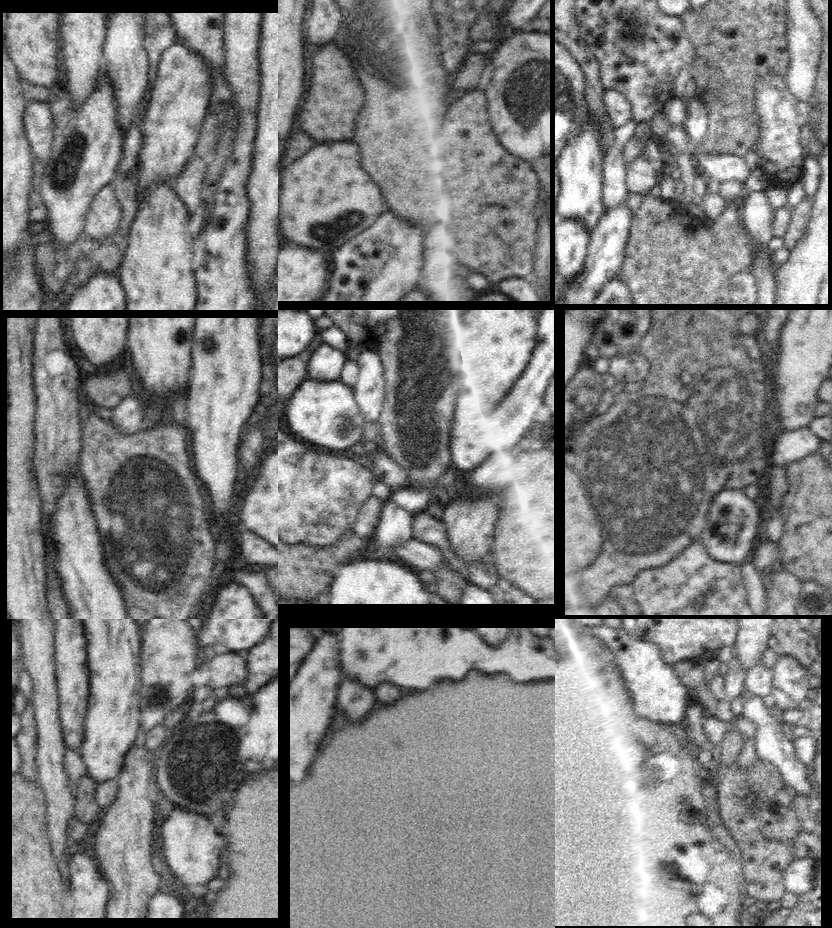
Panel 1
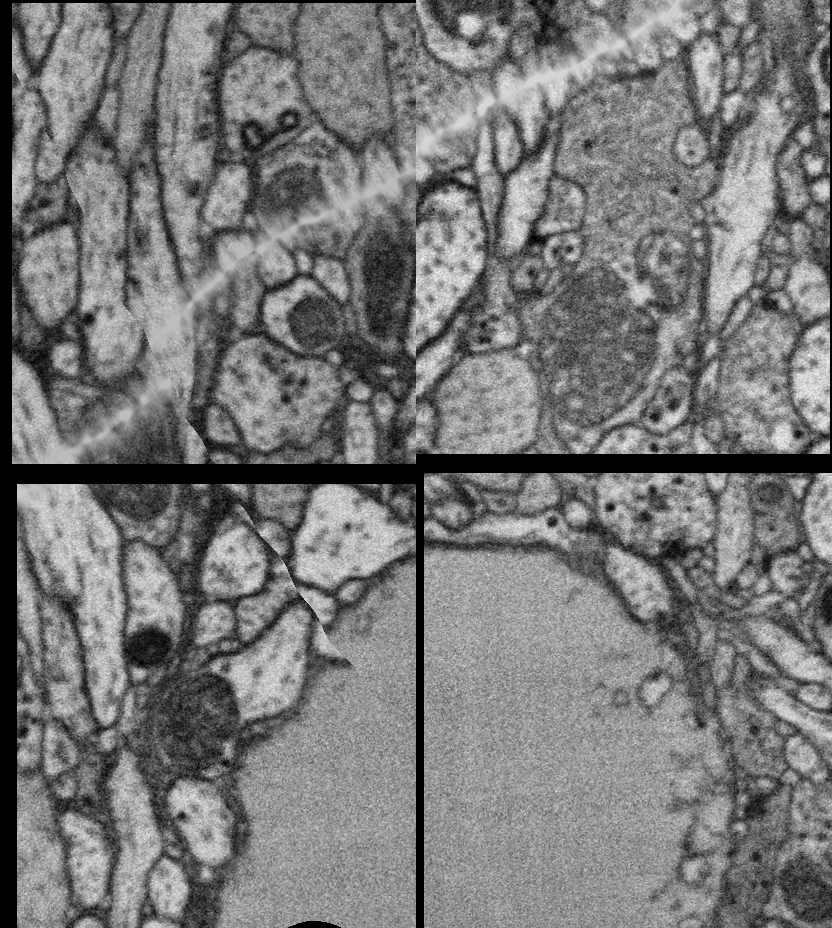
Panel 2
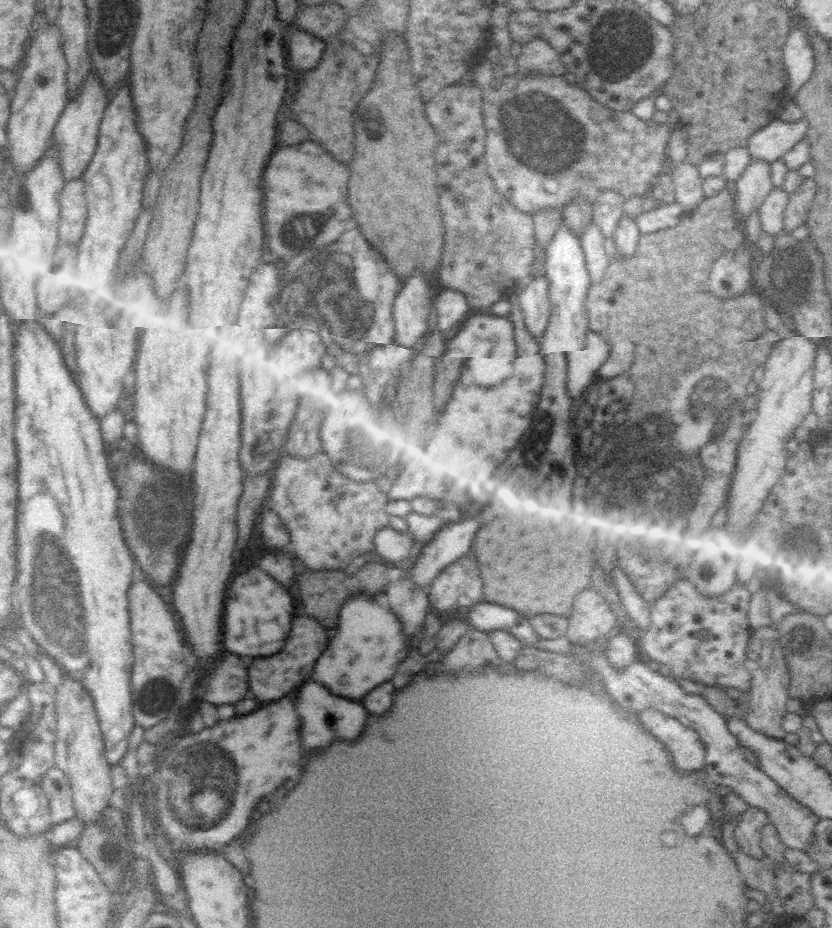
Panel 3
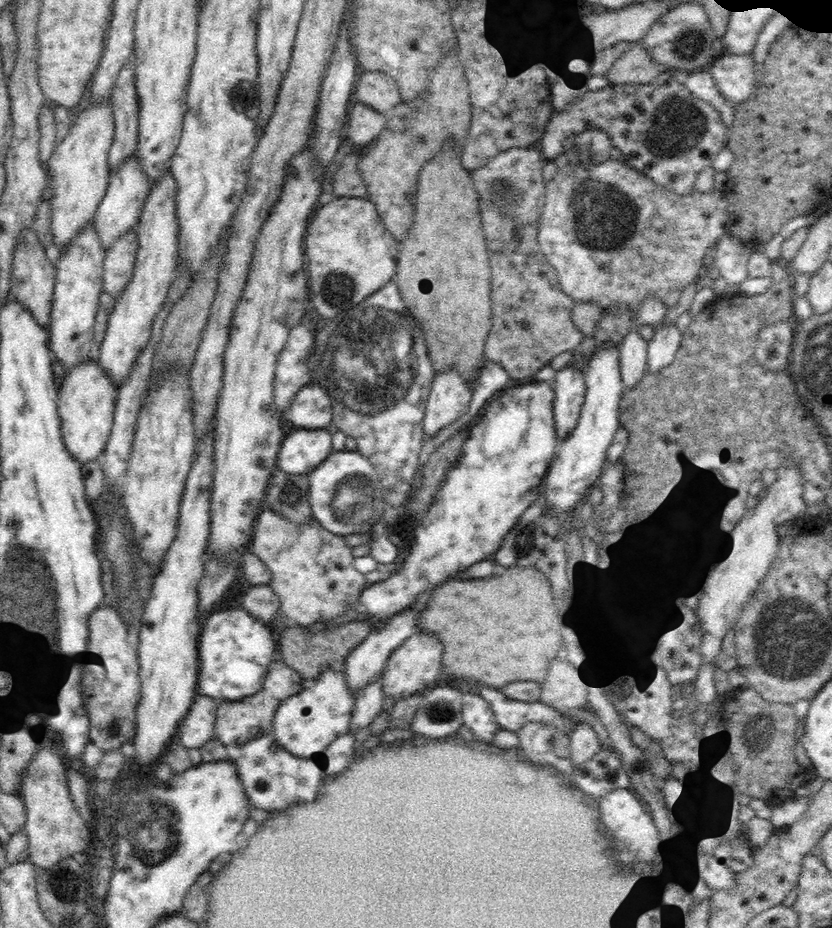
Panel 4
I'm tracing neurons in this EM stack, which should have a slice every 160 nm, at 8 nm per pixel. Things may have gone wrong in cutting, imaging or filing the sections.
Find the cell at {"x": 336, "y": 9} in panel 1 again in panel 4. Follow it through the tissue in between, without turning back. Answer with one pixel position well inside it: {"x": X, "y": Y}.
{"x": 365, "y": 125}

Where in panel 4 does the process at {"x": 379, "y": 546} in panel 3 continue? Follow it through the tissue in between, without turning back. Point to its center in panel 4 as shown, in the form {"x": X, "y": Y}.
{"x": 503, "y": 464}

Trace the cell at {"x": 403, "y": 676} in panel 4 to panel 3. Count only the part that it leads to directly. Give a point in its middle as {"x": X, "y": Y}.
{"x": 460, "y": 587}

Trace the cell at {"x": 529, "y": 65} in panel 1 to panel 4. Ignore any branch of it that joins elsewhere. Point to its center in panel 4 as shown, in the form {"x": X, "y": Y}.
{"x": 614, "y": 237}

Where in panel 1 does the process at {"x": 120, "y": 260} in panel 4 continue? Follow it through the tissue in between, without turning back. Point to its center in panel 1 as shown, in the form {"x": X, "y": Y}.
{"x": 105, "y": 214}

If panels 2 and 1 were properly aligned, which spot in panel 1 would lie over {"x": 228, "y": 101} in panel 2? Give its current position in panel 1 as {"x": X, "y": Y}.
{"x": 292, "y": 197}

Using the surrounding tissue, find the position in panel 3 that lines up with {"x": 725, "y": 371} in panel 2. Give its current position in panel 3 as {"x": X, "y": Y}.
{"x": 773, "y": 520}

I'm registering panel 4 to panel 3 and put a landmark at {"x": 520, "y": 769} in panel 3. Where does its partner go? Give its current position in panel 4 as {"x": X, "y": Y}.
{"x": 479, "y": 830}

